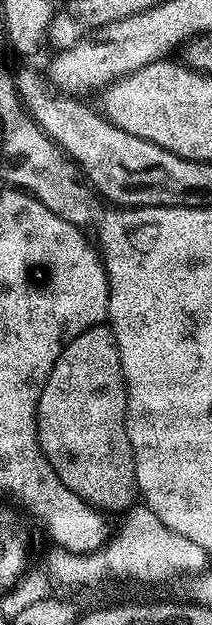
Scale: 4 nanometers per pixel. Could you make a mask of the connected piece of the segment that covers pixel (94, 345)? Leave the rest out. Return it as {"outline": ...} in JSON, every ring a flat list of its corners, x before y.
{"outline":[[109,325,93,326,66,343,38,401,38,443,60,480,92,509,107,515,130,509,136,502,134,453,126,427,126,381,122,375,116,336]]}

